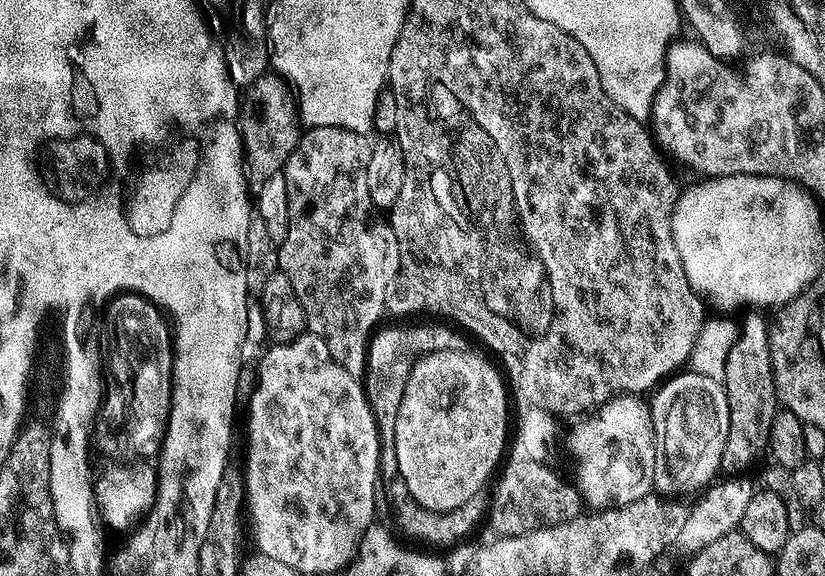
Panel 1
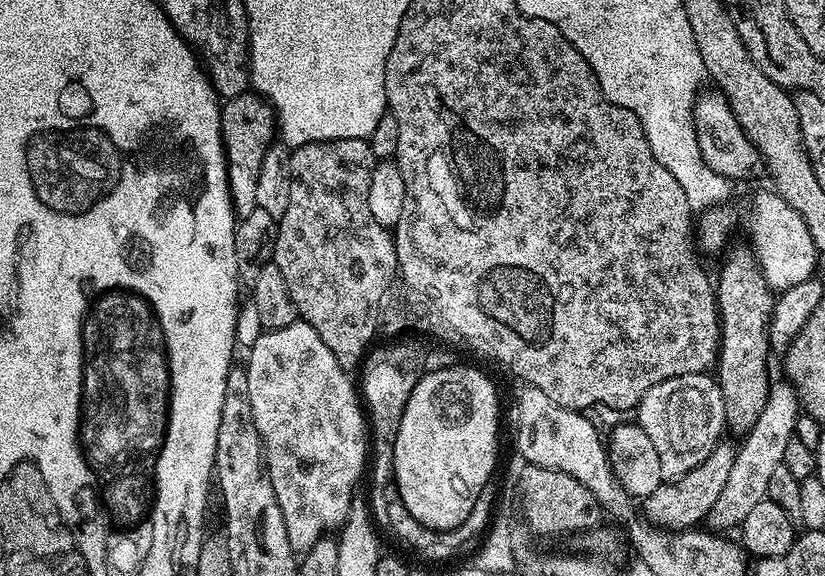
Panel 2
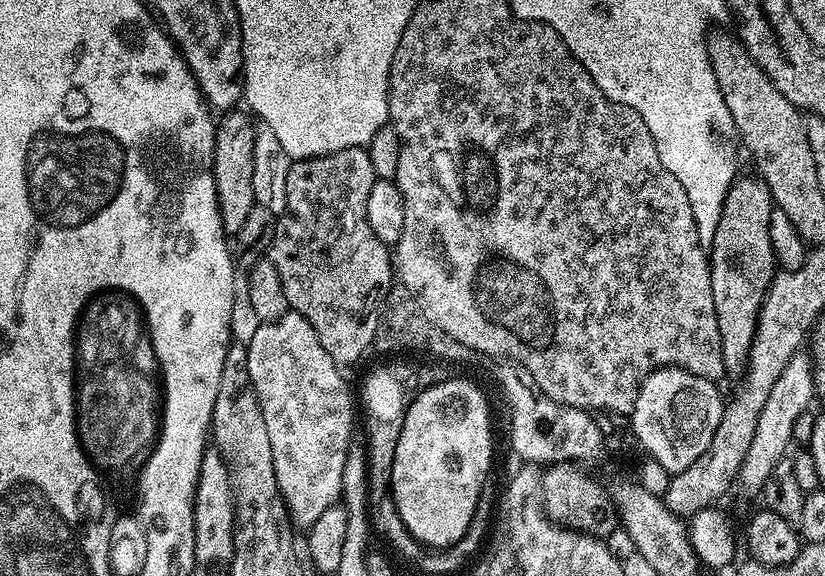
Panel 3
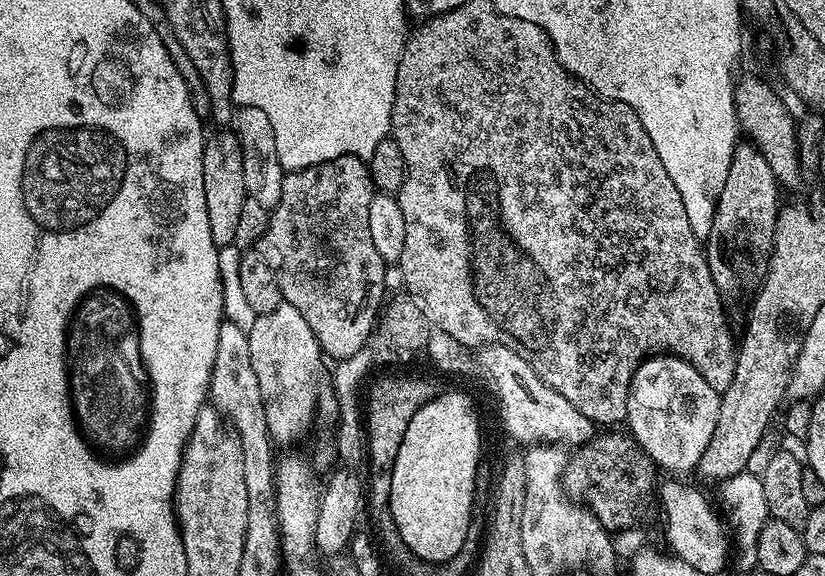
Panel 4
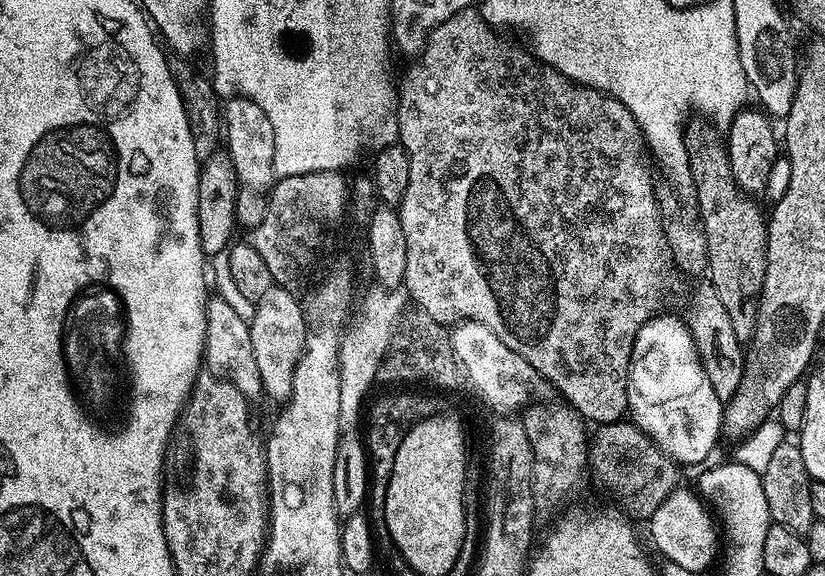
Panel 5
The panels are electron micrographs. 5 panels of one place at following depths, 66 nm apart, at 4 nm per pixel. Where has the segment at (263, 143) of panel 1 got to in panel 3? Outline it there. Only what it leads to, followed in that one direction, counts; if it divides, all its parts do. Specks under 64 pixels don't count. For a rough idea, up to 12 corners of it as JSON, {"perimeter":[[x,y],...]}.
{"perimeter":[[257,121],[216,126],[212,173],[224,234],[236,237],[254,198]]}

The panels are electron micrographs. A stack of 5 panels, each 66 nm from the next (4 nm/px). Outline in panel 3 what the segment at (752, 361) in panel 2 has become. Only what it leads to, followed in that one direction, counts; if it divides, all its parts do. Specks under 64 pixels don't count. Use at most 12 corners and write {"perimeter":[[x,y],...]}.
{"perimeter":[[733,179],[710,245],[729,377],[743,377],[768,287],[772,195]]}

